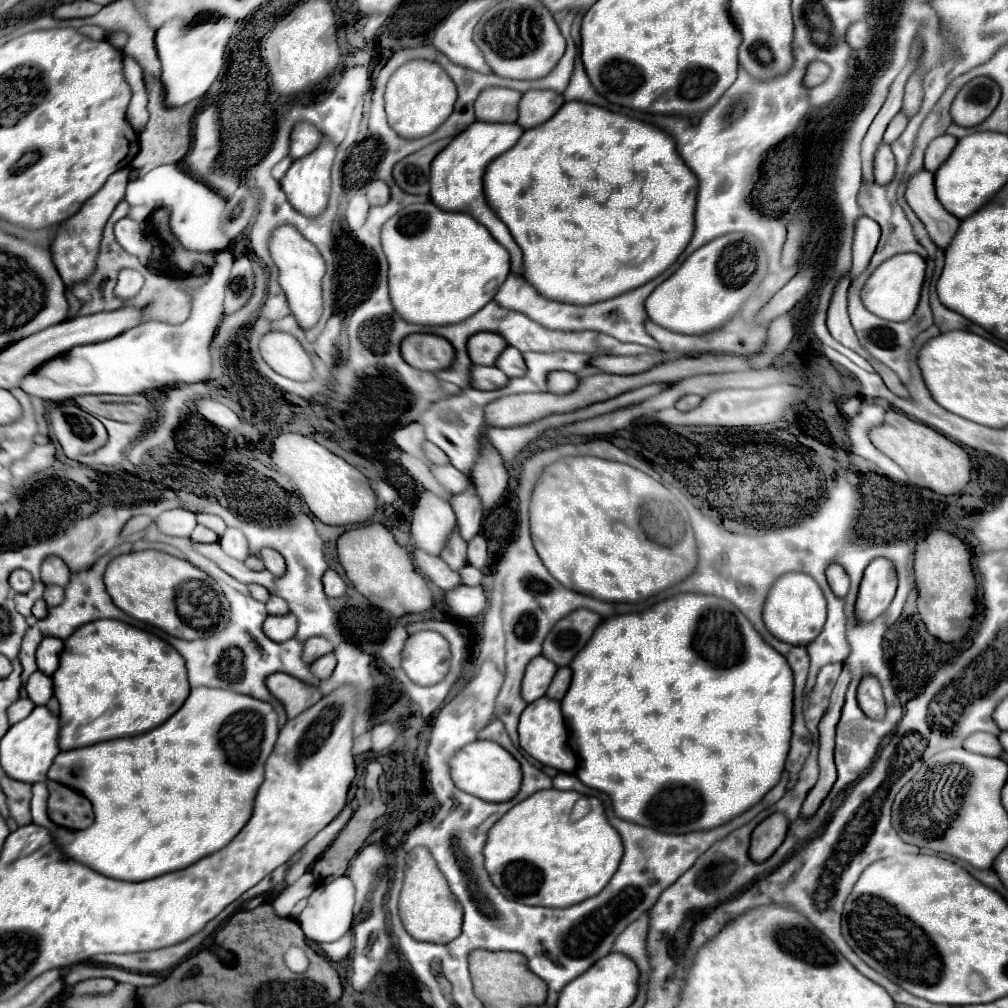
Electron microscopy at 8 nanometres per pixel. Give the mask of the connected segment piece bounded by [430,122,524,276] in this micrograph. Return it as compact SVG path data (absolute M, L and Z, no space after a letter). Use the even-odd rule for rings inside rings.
M474 122L470 124L462 134L458 134L432 162L430 168L430 198L436 206L448 212L464 212L476 218L480 224L484 224L490 234L510 252L512 262L512 274L522 276L522 258L520 248L516 242L512 242L512 236L508 234L508 228L496 218L496 212L488 206L484 198L484 170L492 158L498 158L504 154L504 150L510 150L518 140L520 134L524 134L522 126L518 124L486 124L486 122Z

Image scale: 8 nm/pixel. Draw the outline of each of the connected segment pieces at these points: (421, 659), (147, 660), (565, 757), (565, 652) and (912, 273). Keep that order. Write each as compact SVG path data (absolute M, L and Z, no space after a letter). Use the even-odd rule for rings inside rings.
M416 632L402 650L402 668L420 686L432 686L446 678L450 670L450 644L438 632Z
M96 620L80 626L68 640L60 656L60 668L52 676L54 696L60 700L60 748L74 750L104 740L136 736L164 724L190 694L184 658L158 636L120 620Z
M544 696L544 698L538 698L536 702L528 704L520 716L518 734L520 734L520 746L532 758L542 762L544 766L552 766L552 768L556 768L560 772L568 772L568 774L576 772L576 754L568 746L568 728L566 728L564 716L560 714L560 702Z
M584 608L564 616L560 622L556 622L548 638L544 640L542 656L556 662L558 666L568 666L572 658L588 644L588 638L592 638L592 630L596 630L600 622L600 614Z
M898 254L894 258L888 258L884 264L880 264L874 274L868 278L868 282L862 288L862 302L864 306L884 318L894 322L904 322L912 318L916 312L916 306L920 302L920 292L926 276L926 262L918 254Z

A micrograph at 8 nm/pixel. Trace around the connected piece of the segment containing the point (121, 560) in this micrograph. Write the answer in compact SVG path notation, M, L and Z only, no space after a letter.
M142 550L142 552L122 554L108 564L106 574L104 574L104 584L106 584L110 598L130 618L140 620L140 622L150 624L150 626L156 626L174 638L198 640L198 638L204 638L204 632L194 632L194 628L190 628L186 622L182 622L182 618L178 618L178 610L174 604L176 586L180 586L188 580L200 580L200 582L206 582L210 586L218 586L200 568L192 566L186 560L158 552L158 550Z

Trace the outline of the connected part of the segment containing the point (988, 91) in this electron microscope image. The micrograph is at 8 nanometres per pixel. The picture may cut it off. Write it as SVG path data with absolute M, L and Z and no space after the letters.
M992 78L970 80L954 98L950 114L958 126L972 128L984 122L1000 102L1000 86Z

